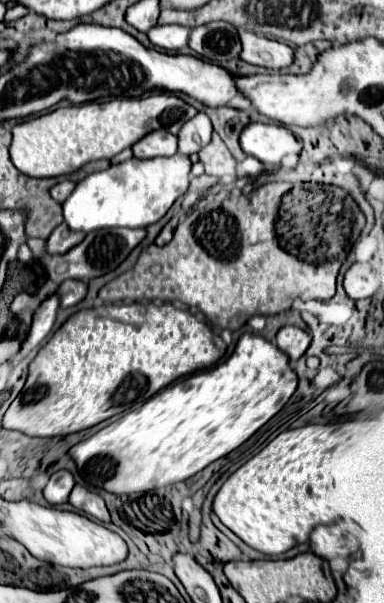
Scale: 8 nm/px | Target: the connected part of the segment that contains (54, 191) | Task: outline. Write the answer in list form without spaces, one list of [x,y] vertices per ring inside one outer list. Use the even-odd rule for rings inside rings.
[[[67,180],[67,182],[61,182],[61,184],[57,184],[57,186],[53,186],[53,188],[51,188],[51,198],[53,198],[53,200],[57,200],[57,202],[61,204],[61,202],[71,194],[71,190],[73,190],[73,188],[75,188],[75,184],[73,184],[73,182],[69,182],[69,180]]]

